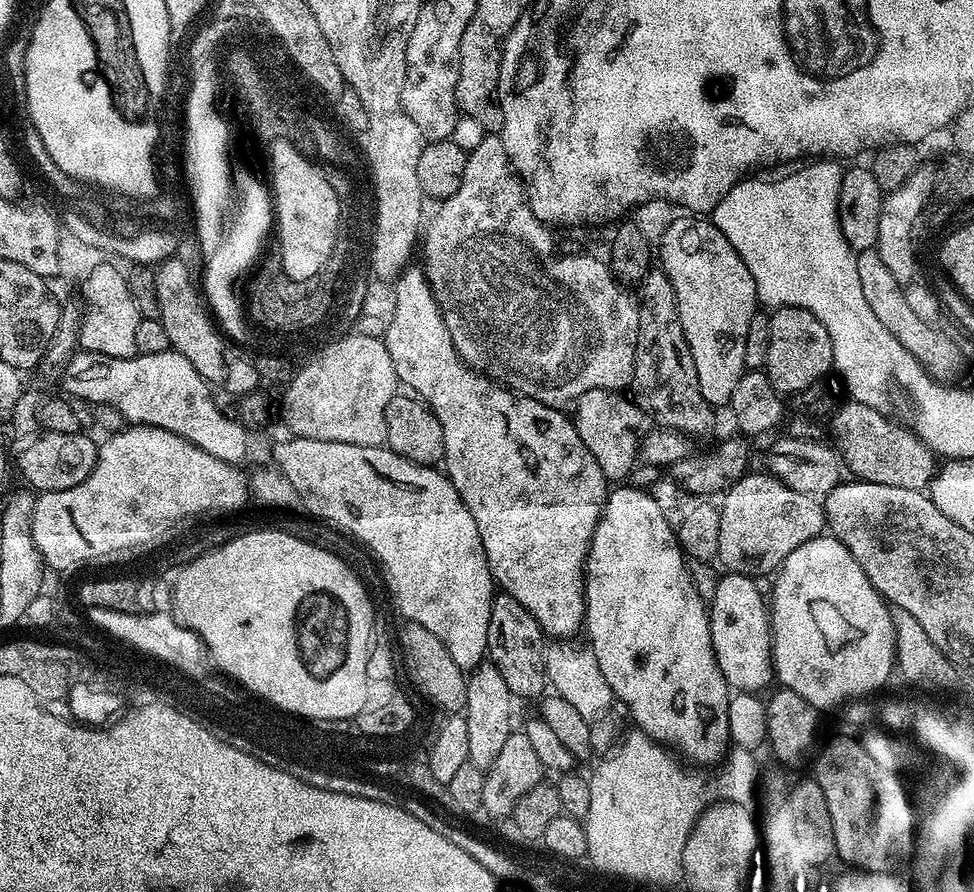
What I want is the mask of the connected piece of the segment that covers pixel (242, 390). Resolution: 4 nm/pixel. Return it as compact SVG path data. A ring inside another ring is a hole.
M177 258L167 259L155 269L158 304L161 306L159 320L162 326L166 326L166 334L172 343L171 351L182 354L182 358L186 358L186 362L190 362L190 366L194 366L194 370L198 370L200 377L207 380L209 385L221 384L230 395L237 398L255 393L256 387L262 384L258 370L255 369L251 359L218 327L197 281L196 284L192 281L192 272L193 269L188 264Z

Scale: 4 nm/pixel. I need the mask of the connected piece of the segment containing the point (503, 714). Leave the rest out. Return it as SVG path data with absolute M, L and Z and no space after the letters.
M481 662L467 673L464 686L464 707L462 715L466 722L468 740L468 763L487 770L498 758L508 733L513 731L512 703L514 697L502 679L502 674L491 662Z

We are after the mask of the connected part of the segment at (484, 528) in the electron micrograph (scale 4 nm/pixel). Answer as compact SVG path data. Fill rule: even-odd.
M409 266L396 277L394 281L396 293L392 296L392 317L389 315L386 320L386 327L383 335L383 342L386 350L390 350L390 362L394 362L397 381L401 385L409 384L411 391L419 399L431 408L432 413L438 418L442 426L442 438L444 439L444 458L442 461L443 471L446 473L449 482L458 490L466 510L474 514L474 522L478 525L478 538L482 538L484 553L488 559L488 569L492 572L493 581L503 591L508 592L534 618L539 622L541 629L552 638L572 638L576 631L581 631L584 615L584 574L586 571L586 561L588 559L588 547L592 541L592 534L596 529L596 523L600 521L600 512L604 508L604 501L608 499L610 491L610 481L605 476L604 471L594 462L594 454L578 438L578 430L571 419L563 416L559 407L543 404L541 400L535 400L533 396L524 396L513 391L507 386L501 386L491 376L483 371L477 370L470 364L465 364L464 359L456 353L454 342L448 333L448 327L444 321L444 315L440 313L440 307L436 304L436 299L432 296L432 288L428 284L428 273L423 267L415 268Z

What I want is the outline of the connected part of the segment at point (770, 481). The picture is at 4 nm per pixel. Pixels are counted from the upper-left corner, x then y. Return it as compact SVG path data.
M751 471L745 473L745 476L741 478L738 482L731 485L731 487L726 491L723 495L723 498L720 502L720 516L719 516L719 534L718 534L718 550L717 550L717 561L719 563L723 563L728 570L746 570L750 563L758 560L758 559L766 559L766 558L780 558L784 555L787 555L792 549L796 549L798 545L806 540L812 540L813 537L819 536L823 533L823 530L826 526L826 521L824 519L824 508L823 503L811 493L806 493L798 490L794 490L792 487L786 485L786 483L782 483L780 479L771 473L762 471L755 472Z

